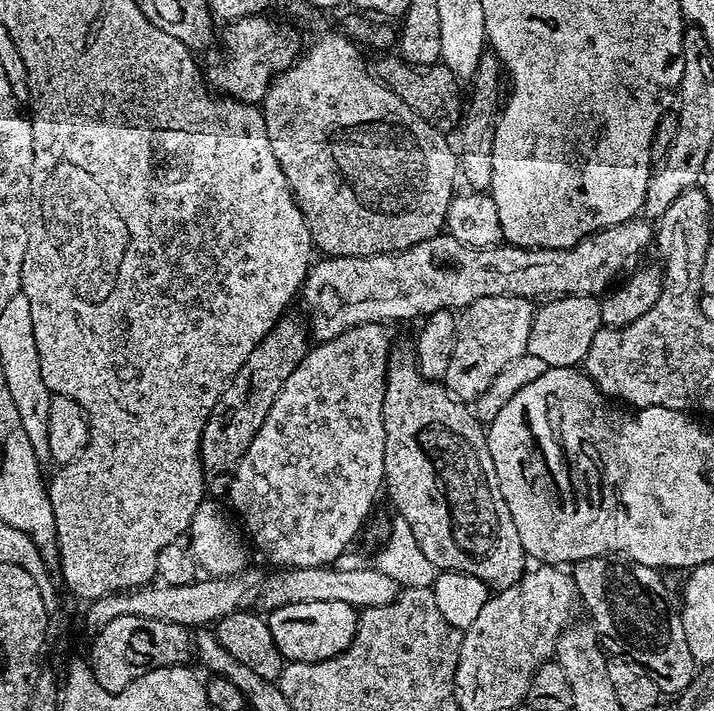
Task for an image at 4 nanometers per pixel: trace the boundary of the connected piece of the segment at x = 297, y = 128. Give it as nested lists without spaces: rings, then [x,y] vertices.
[[[343,31],[324,32],[312,45],[303,49],[302,55],[296,63],[286,71],[280,73],[275,80],[267,85],[262,101],[262,111],[266,122],[266,134],[270,138],[270,146],[274,156],[282,166],[288,179],[292,193],[296,195],[298,206],[310,226],[312,243],[320,248],[325,257],[334,256],[377,256],[387,252],[401,252],[418,242],[426,242],[430,238],[441,235],[445,231],[448,219],[448,207],[454,195],[456,180],[458,184],[458,152],[455,147],[448,145],[449,137],[440,132],[426,118],[422,118],[410,108],[394,92],[387,88],[384,81],[376,75],[375,71],[364,61],[364,56],[359,52],[357,41],[349,38]]]

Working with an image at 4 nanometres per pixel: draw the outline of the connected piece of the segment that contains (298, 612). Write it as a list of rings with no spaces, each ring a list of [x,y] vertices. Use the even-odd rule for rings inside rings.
[[[294,602],[267,613],[270,638],[288,662],[322,662],[352,645],[358,627],[358,608],[348,602]]]

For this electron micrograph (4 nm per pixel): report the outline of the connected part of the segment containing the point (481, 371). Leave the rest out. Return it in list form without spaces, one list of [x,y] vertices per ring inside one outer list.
[[[527,296],[478,298],[478,302],[459,309],[454,354],[450,354],[450,370],[446,370],[442,381],[444,387],[457,400],[477,401],[505,366],[528,354],[533,315],[534,304]]]

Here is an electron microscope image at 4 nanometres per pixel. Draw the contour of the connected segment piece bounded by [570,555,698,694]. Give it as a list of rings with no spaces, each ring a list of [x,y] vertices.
[[[591,556],[571,565],[570,575],[576,584],[579,603],[588,607],[592,615],[591,627],[596,629],[596,635],[609,657],[630,662],[630,666],[638,666],[638,670],[650,674],[650,678],[654,678],[654,686],[658,686],[662,694],[679,694],[690,686],[698,666],[694,662],[694,654],[690,654],[690,646],[686,646],[686,634],[682,634],[682,618],[677,601],[668,597],[668,588],[660,577],[663,575],[657,569],[640,564],[635,558]]]

